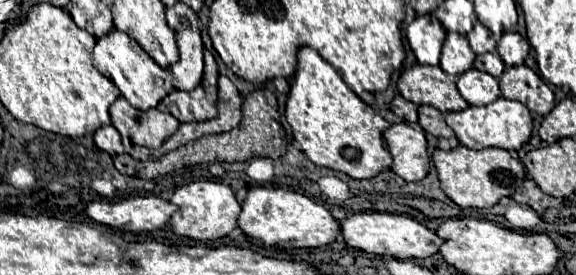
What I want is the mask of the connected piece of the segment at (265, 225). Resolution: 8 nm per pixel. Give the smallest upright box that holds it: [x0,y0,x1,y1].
[238,186,340,248]

